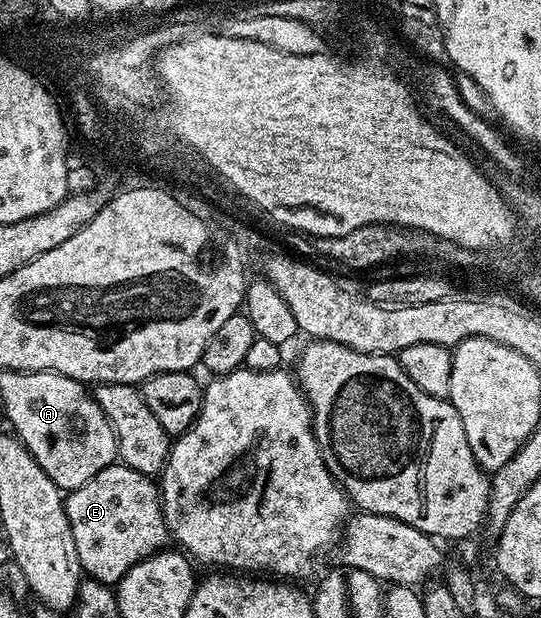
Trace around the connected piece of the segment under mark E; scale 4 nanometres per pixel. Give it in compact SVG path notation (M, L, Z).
M115 461L100 469L92 481L69 492L64 502L72 537L76 537L80 565L83 572L98 583L116 585L132 565L163 550L171 542L155 480L136 473L136 469L122 466L121 462Z

